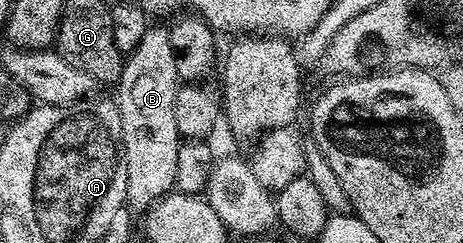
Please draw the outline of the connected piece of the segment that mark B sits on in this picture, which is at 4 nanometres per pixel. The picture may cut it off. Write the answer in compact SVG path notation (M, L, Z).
M147 26L140 45L125 56L122 75L116 84L122 144L128 165L126 203L129 206L149 209L175 190L176 153L180 142L175 116L179 86L169 30L165 26Z

